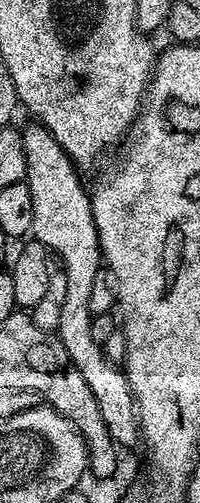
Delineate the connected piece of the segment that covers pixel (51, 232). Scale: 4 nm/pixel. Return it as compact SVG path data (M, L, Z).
M31 122L28 128L22 129L23 145L25 146L25 162L27 163L27 179L25 183L33 194L33 226L31 232L34 239L37 239L46 246L48 253L59 255L59 260L63 263L63 302L59 307L59 325L57 335L65 346L69 358L81 370L81 378L89 382L89 390L93 390L93 398L99 407L101 418L109 430L112 440L116 445L139 444L141 433L139 430L139 414L135 407L135 396L131 392L131 387L127 381L127 373L122 367L110 364L105 358L103 349L97 341L93 340L90 330L93 315L89 308L89 298L93 291L94 279L101 267L103 252L99 248L99 235L97 226L93 222L93 210L91 209L91 198L88 189L83 189L83 184L79 181L80 169L74 160L67 155L67 152L59 143L57 138L48 128L43 127L38 122Z

